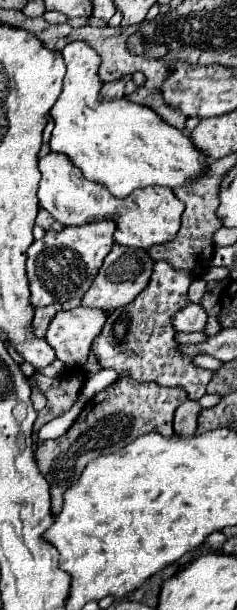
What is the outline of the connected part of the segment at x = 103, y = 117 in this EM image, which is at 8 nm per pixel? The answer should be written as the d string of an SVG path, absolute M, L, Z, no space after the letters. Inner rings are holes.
M72 42L62 50L62 58L66 62L64 90L50 110L54 120L50 136L52 152L66 154L88 180L104 184L120 198L126 198L134 188L156 184L176 188L206 170L190 138L164 122L152 108L134 104L128 98L100 98L104 82L98 76L100 56L94 48L86 42Z

